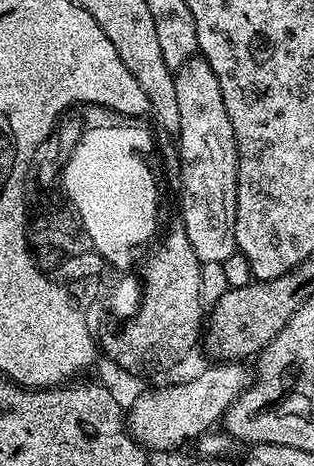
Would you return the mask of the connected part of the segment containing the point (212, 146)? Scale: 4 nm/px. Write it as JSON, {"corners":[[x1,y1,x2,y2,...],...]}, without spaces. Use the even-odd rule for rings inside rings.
{"corners":[[198,55,193,57,181,69,175,73,175,95,179,102,179,131,175,135,176,144,179,146,181,154,181,189,185,194,181,197,181,221,185,234,187,235,191,247,195,250,195,255,200,261,207,263,224,263,231,259,231,255,237,252,235,243,235,211,237,210,237,144,235,143,235,131,231,131,231,119,227,119,227,107,223,107,223,91,219,87,219,79,215,79,215,71,206,63,205,58]]}

